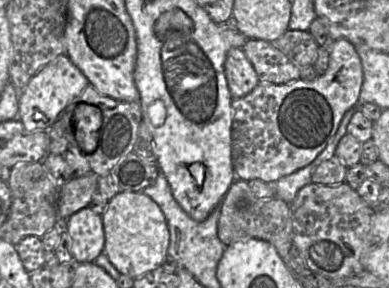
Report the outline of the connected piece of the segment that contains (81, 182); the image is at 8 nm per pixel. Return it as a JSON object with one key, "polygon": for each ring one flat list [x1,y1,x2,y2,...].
{"polygon":[[93,172,70,179,59,191,58,218,66,220,80,209,88,207,96,190,98,176]]}

